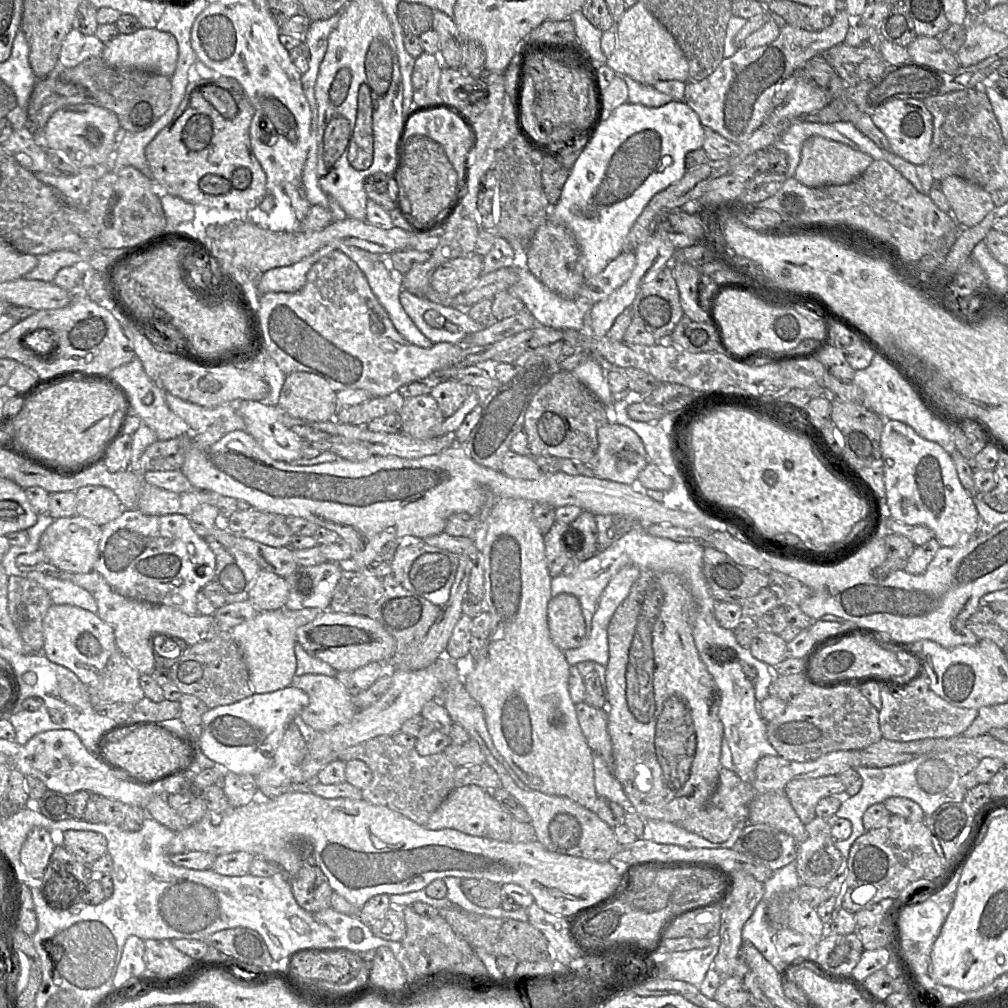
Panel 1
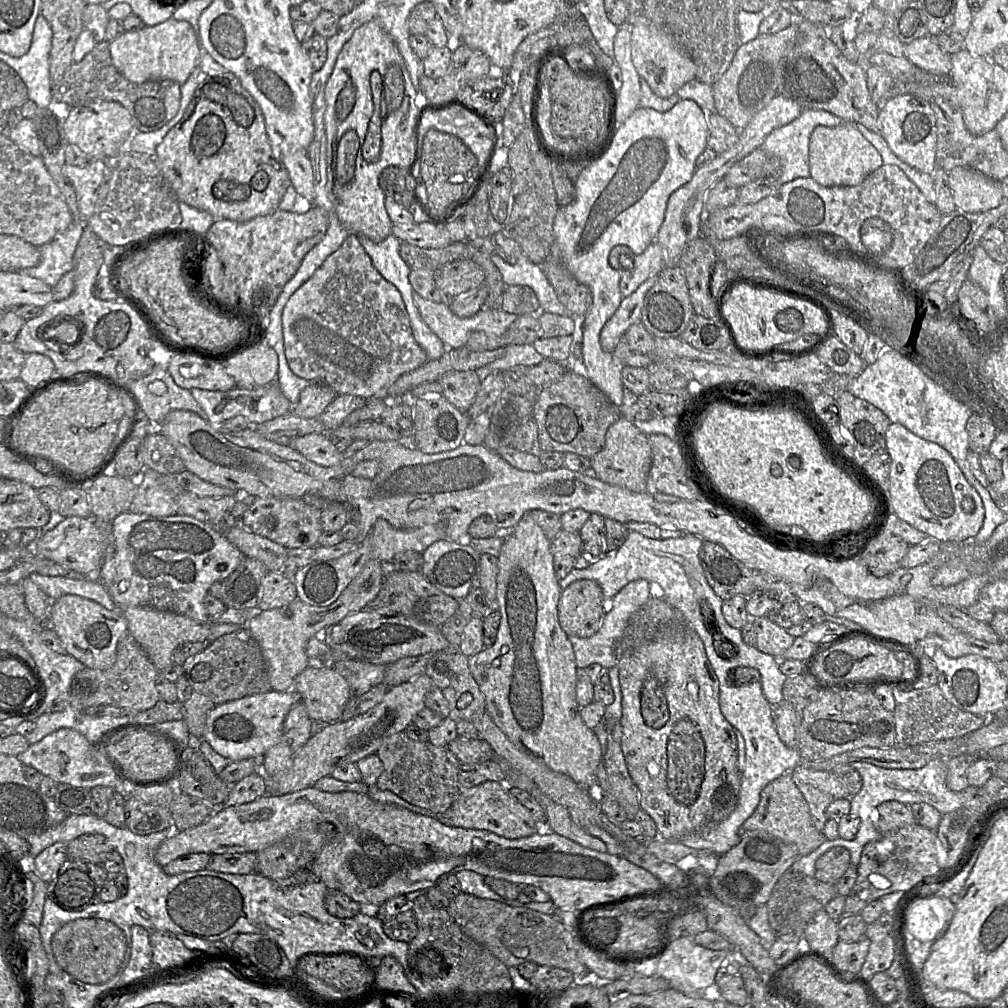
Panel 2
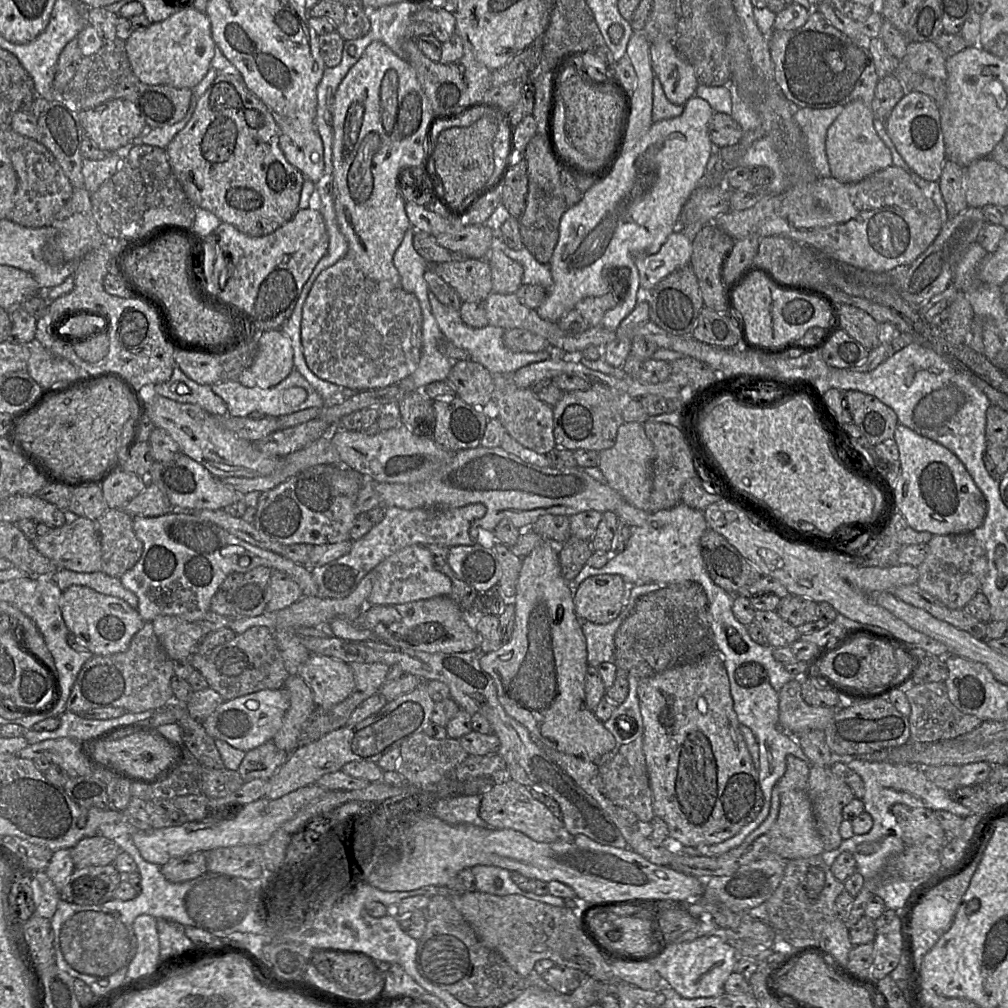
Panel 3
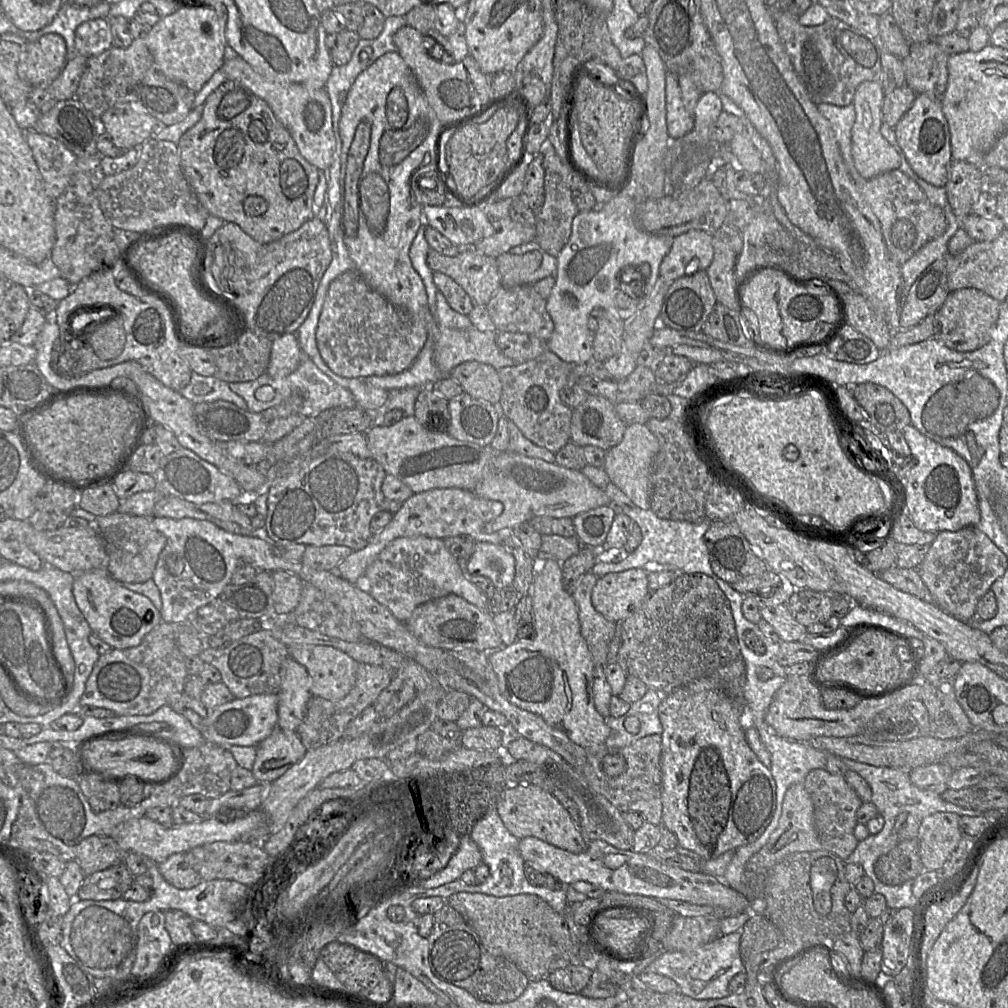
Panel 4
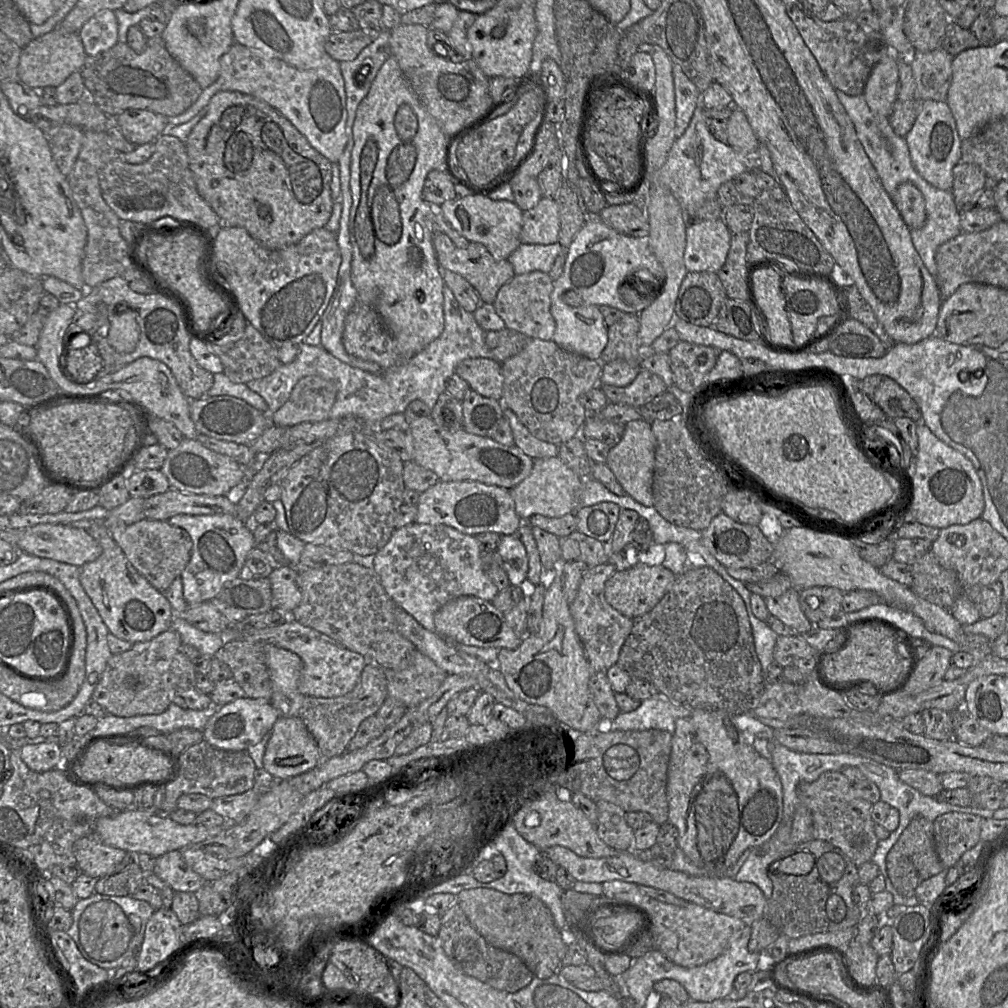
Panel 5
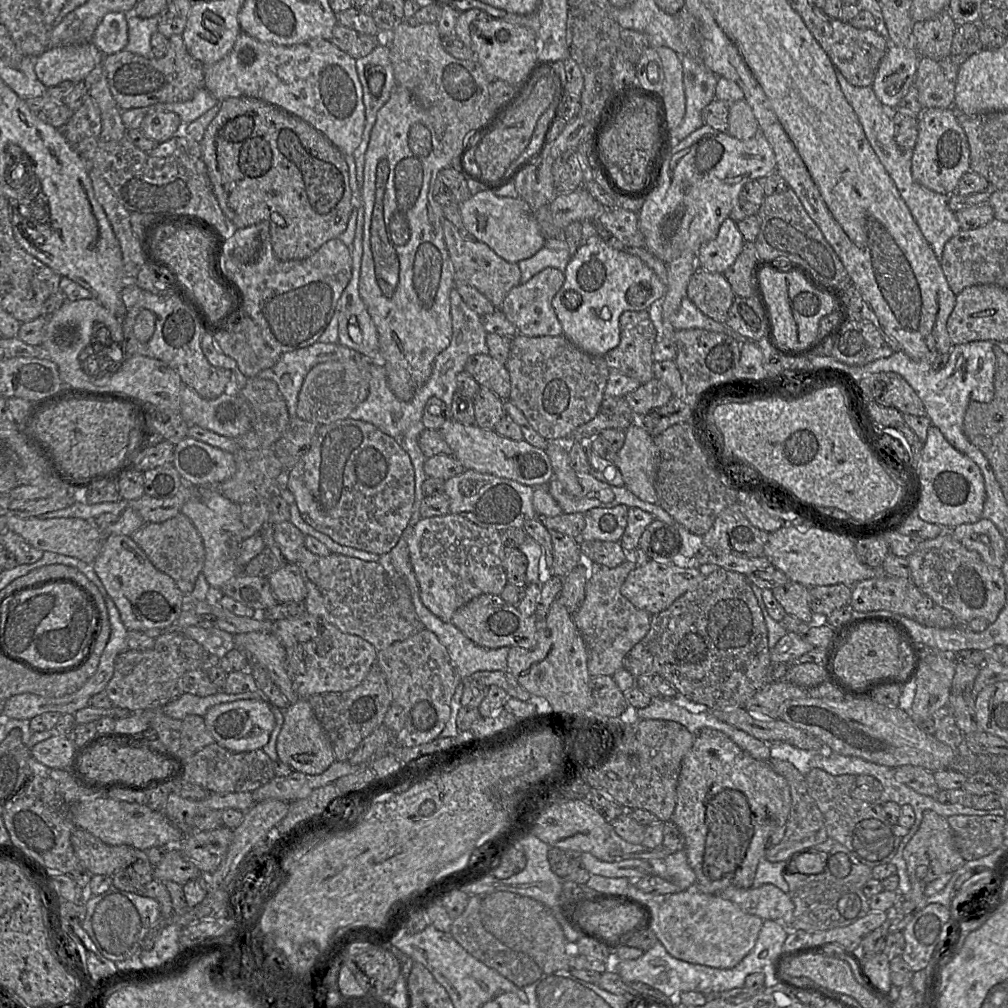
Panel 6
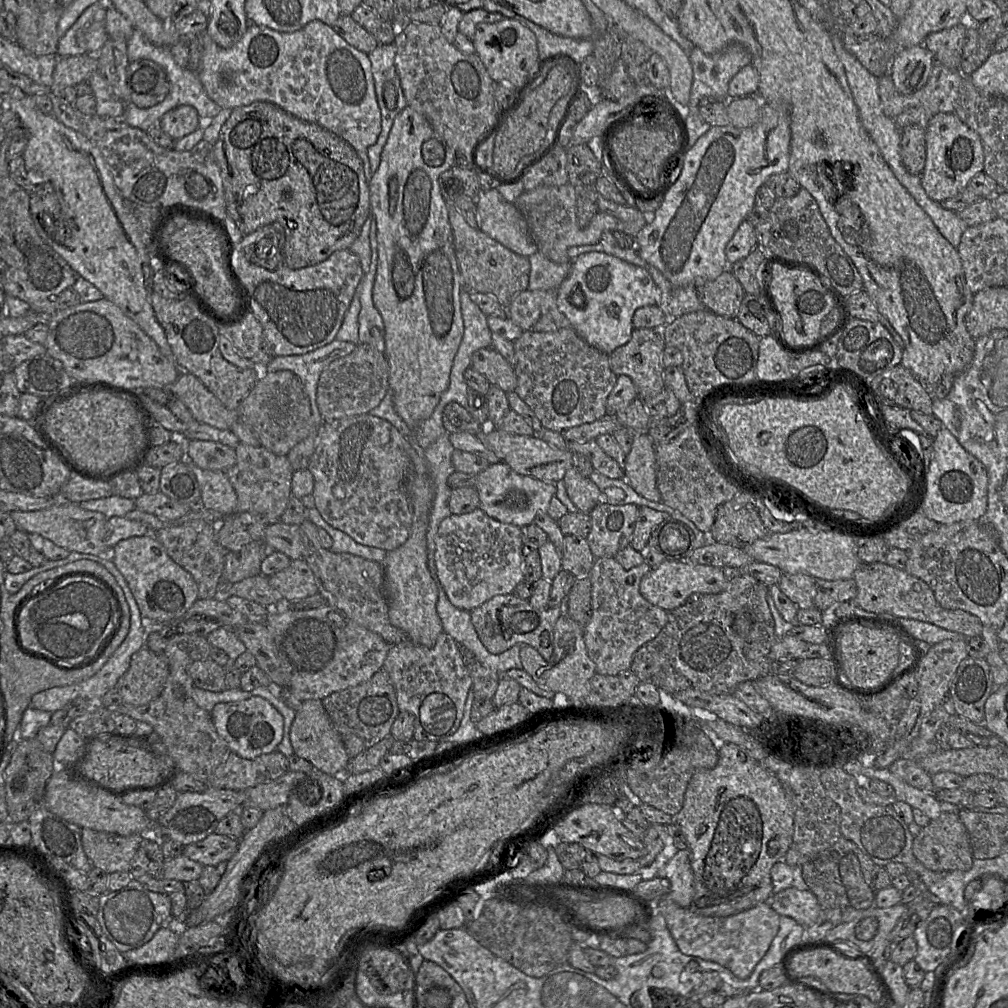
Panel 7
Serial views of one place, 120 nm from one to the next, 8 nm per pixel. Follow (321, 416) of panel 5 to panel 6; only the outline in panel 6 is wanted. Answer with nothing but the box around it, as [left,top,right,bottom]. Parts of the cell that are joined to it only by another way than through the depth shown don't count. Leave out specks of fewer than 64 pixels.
[295,360,370,425]

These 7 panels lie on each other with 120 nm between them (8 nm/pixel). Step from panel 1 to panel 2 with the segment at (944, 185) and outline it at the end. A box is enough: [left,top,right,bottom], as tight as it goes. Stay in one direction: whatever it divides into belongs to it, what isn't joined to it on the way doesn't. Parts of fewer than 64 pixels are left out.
[948,167,1004,213]

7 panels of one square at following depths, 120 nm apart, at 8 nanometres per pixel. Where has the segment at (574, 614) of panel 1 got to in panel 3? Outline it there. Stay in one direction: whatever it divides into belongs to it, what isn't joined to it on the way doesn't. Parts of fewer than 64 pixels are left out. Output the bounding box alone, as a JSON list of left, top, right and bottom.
[573,574,628,624]

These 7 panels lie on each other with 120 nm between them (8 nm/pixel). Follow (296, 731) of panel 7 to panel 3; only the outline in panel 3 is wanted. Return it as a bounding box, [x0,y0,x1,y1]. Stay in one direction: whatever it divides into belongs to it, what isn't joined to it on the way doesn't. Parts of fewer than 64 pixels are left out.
[237,741,290,783]

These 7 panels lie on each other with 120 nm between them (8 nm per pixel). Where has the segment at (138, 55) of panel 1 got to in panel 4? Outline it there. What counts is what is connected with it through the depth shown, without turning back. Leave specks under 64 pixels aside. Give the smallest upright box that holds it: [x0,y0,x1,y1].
[144,2,227,93]

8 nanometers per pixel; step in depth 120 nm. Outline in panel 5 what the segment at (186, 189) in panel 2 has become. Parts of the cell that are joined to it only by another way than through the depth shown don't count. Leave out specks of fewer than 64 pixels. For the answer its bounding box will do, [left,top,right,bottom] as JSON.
[185,91,333,250]

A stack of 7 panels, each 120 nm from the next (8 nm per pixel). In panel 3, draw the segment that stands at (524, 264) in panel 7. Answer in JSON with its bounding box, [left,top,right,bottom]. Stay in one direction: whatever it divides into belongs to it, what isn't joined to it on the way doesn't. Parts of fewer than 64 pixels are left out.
[426,258,493,302]

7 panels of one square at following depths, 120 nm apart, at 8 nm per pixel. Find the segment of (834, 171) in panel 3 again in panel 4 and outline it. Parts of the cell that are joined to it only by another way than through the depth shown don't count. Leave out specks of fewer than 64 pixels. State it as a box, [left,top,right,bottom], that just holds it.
[851,81,900,179]

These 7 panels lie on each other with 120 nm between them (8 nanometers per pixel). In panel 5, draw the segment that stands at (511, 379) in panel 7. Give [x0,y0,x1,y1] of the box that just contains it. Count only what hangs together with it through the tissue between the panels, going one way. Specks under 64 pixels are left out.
[455,359,502,400]

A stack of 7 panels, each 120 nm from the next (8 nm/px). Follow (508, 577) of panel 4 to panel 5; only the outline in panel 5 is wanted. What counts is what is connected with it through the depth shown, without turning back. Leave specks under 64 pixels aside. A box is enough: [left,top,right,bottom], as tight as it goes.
[493,535,528,586]

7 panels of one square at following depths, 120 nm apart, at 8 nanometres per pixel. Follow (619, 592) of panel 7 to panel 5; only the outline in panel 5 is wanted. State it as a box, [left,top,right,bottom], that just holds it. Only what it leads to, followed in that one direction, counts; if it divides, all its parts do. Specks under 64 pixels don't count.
[570,563,633,673]

